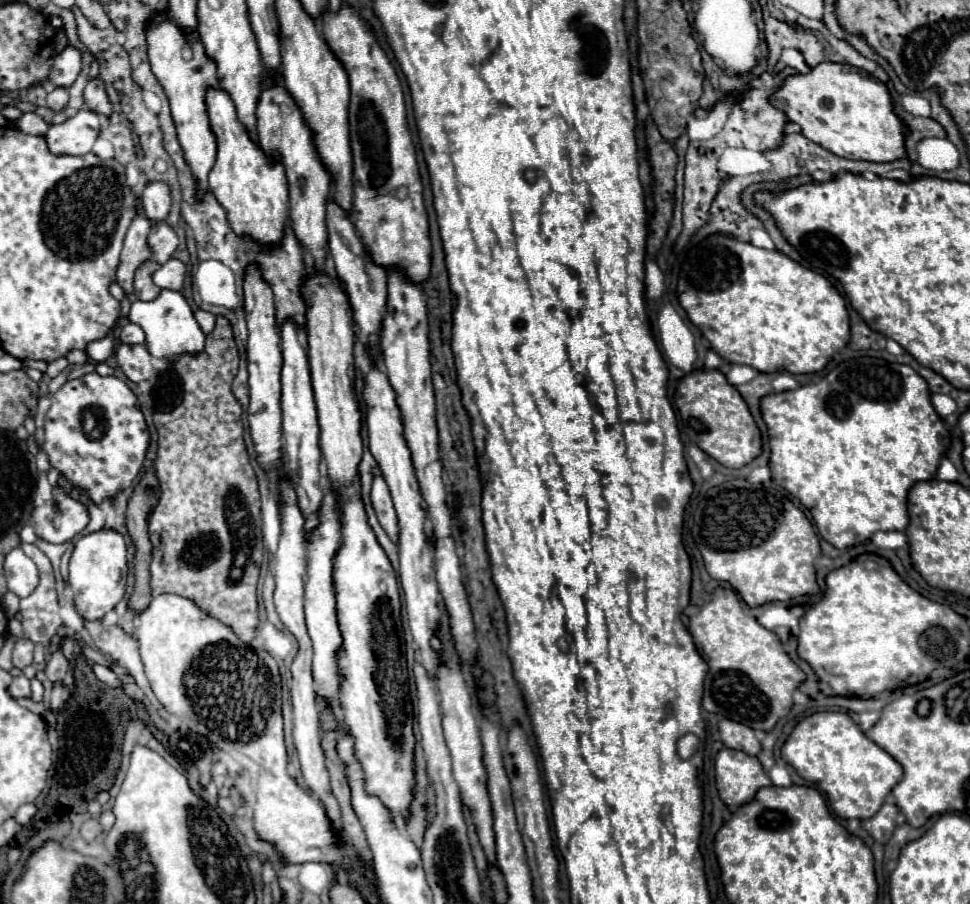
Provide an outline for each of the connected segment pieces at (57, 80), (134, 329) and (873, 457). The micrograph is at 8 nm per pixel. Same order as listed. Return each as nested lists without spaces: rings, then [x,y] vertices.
[[[66,46],[52,64],[52,72],[48,76],[48,82],[54,86],[70,88],[76,80],[76,76],[82,70],[82,52],[74,46]]]
[[[126,322],[122,326],[122,332],[120,332],[120,342],[124,342],[124,344],[144,344],[146,342],[146,334],[138,324]]]
[[[854,358],[854,360],[846,360],[842,364],[838,364],[834,370],[830,370],[820,382],[816,384],[804,384],[796,390],[788,390],[788,392],[780,392],[780,394],[772,394],[772,396],[764,396],[760,402],[760,410],[762,410],[762,418],[768,426],[768,436],[770,436],[770,470],[772,470],[772,480],[776,484],[780,484],[782,488],[786,488],[792,496],[796,496],[812,514],[814,524],[820,532],[820,536],[830,542],[834,548],[850,548],[856,544],[866,542],[872,538],[874,532],[882,530],[882,532],[890,532],[890,530],[900,530],[904,532],[908,528],[908,510],[906,510],[906,502],[908,502],[908,492],[910,488],[920,482],[920,480],[932,480],[936,476],[936,470],[940,466],[942,456],[946,454],[946,450],[950,448],[952,440],[950,440],[950,432],[946,430],[942,418],[938,416],[938,412],[934,410],[932,402],[930,402],[932,394],[930,388],[926,384],[926,380],[912,370],[906,364],[890,364],[886,360],[878,360],[878,358]]]

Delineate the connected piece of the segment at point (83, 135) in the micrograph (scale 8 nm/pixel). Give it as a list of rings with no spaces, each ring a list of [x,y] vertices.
[[[80,110],[66,122],[50,126],[50,130],[46,132],[46,142],[52,154],[84,156],[92,150],[98,134],[100,114],[92,110]]]

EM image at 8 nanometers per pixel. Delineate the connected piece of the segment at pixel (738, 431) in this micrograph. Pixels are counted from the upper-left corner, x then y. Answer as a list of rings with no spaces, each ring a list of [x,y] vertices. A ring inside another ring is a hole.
[[[694,370],[686,374],[674,394],[688,438],[726,468],[742,468],[762,454],[762,434],[748,404],[720,370]]]

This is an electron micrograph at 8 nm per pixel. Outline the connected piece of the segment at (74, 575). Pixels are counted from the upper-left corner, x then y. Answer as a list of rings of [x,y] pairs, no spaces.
[[[108,528],[82,536],[70,558],[70,584],[74,590],[74,604],[84,614],[86,620],[102,618],[110,612],[124,596],[128,582],[128,556],[126,540],[120,532]]]

